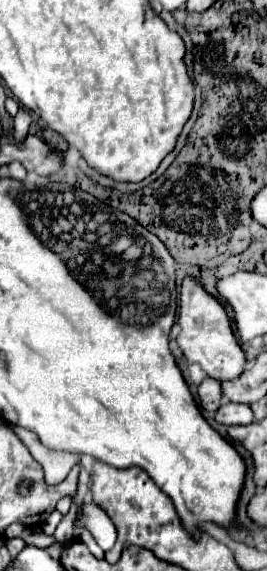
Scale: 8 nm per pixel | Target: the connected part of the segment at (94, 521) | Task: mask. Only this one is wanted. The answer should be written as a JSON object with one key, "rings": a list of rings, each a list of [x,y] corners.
{"rings":[[[84,503],[82,523],[92,531],[92,535],[96,537],[96,543],[104,551],[108,551],[108,549],[114,547],[116,527],[114,527],[114,523],[108,519],[108,515],[100,507],[96,507],[94,503]]]}

